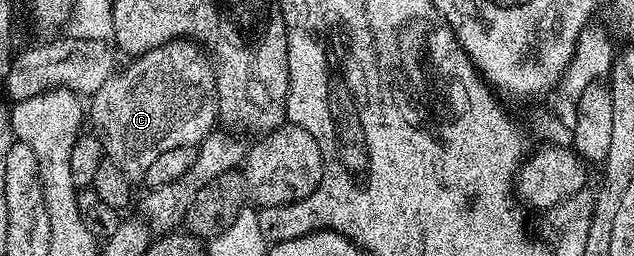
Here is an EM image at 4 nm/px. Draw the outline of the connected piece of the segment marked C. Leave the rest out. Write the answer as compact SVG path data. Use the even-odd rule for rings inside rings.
M175 39L172 43L166 43L157 49L147 51L144 55L140 55L134 61L128 63L131 64L124 71L122 68L112 79L105 81L105 85L101 85L101 89L97 89L95 95L90 96L89 119L90 122L91 119L95 122L96 128L94 127L94 130L99 138L103 140L103 150L106 158L115 162L124 171L129 180L136 181L136 179L142 180L146 176L149 165L153 165L153 161L157 161L157 157L161 157L161 153L169 153L169 149L195 147L204 137L211 134L216 126L219 113L219 90L215 87L215 68L206 50L189 39Z

